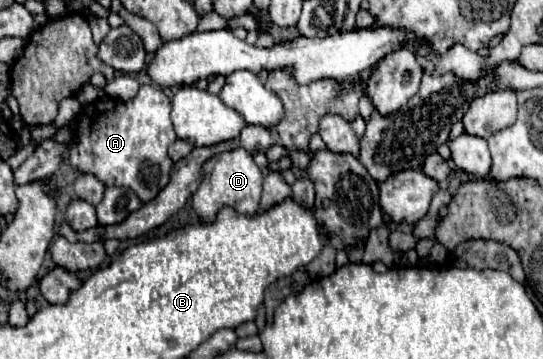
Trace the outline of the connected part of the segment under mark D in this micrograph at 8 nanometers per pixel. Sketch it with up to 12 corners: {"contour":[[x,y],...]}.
{"contour":[[244,148],[206,162],[192,194],[202,222],[224,206],[252,218],[262,170]]}

